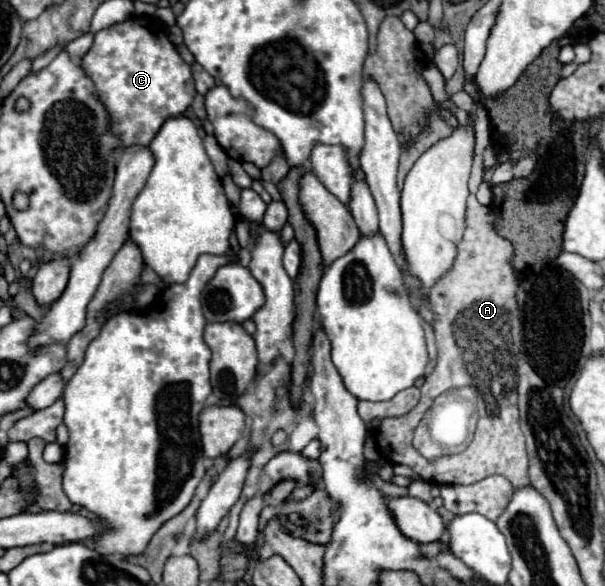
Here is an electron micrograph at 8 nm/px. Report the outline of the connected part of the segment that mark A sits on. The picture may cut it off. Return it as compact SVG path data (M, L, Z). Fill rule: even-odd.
M471 191L467 201L465 235L457 247L455 263L429 293L429 303L437 317L433 325L439 349L437 365L433 373L425 377L419 405L403 417L383 419L375 431L375 443L383 459L411 467L429 483L471 485L489 475L503 475L513 483L513 487L529 485L525 439L519 429L517 411L515 361L521 345L521 319L515 301L517 279L511 267L513 247L507 239L493 231L491 223L493 215L489 207L481 205ZM463 385L475 387L479 395L479 421L475 437L463 453L445 455L435 463L429 463L411 447L413 431L423 419L427 407L433 405L435 397L451 387Z

